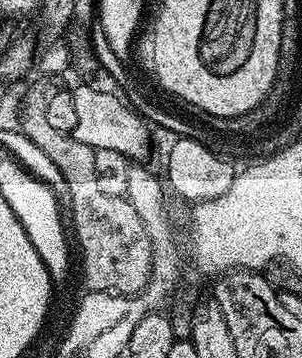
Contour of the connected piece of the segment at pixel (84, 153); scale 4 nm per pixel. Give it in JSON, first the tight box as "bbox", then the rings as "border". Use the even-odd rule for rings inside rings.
{"bbox":[18,85,152,297],"border":[[[32,85],[29,87],[28,94],[25,95],[24,102],[20,105],[20,123],[18,123],[18,129],[21,133],[24,133],[27,139],[30,139],[31,143],[34,143],[39,150],[44,151],[46,155],[50,157],[51,162],[58,167],[58,170],[62,171],[62,176],[66,181],[66,185],[69,187],[68,205],[70,206],[70,210],[72,209],[72,227],[70,223],[70,229],[72,233],[73,231],[76,232],[76,241],[80,244],[80,265],[84,268],[84,281],[88,284],[87,288],[94,293],[114,293],[122,297],[131,297],[137,293],[143,293],[145,287],[148,285],[149,279],[152,277],[152,240],[150,239],[150,235],[146,231],[146,227],[142,223],[138,211],[134,211],[134,207],[128,202],[127,196],[120,194],[119,197],[116,193],[107,193],[107,191],[100,186],[100,177],[96,174],[97,150],[91,149],[86,143],[79,141],[77,137],[72,136],[71,132],[64,130],[63,133],[63,131],[52,122],[52,117],[48,114],[48,89],[46,86]]]}

